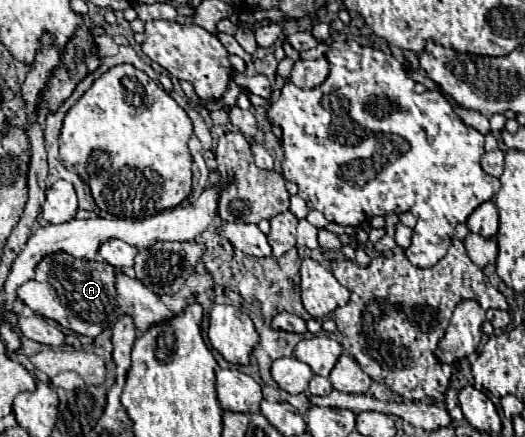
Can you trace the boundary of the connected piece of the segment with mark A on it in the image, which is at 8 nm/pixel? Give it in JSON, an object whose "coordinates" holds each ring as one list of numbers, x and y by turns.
{"coordinates":[[65,252,45,256,37,266,35,280,25,282,17,290,17,296,43,318,51,318,63,328,69,328,83,336,97,336,103,330,111,328,113,320,119,314,115,268,105,262,79,260]]}

